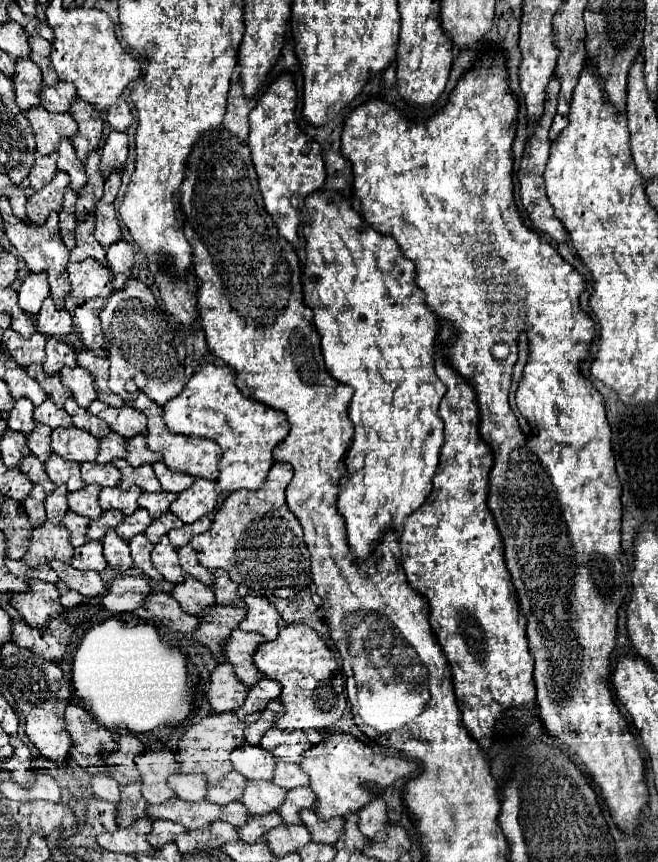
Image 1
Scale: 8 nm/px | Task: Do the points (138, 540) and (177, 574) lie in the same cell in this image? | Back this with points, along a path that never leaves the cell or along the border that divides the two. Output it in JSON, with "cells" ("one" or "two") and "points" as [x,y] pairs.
{"cells":"two","points":[[153,544],[150,554],[153,567],[164,578]]}

